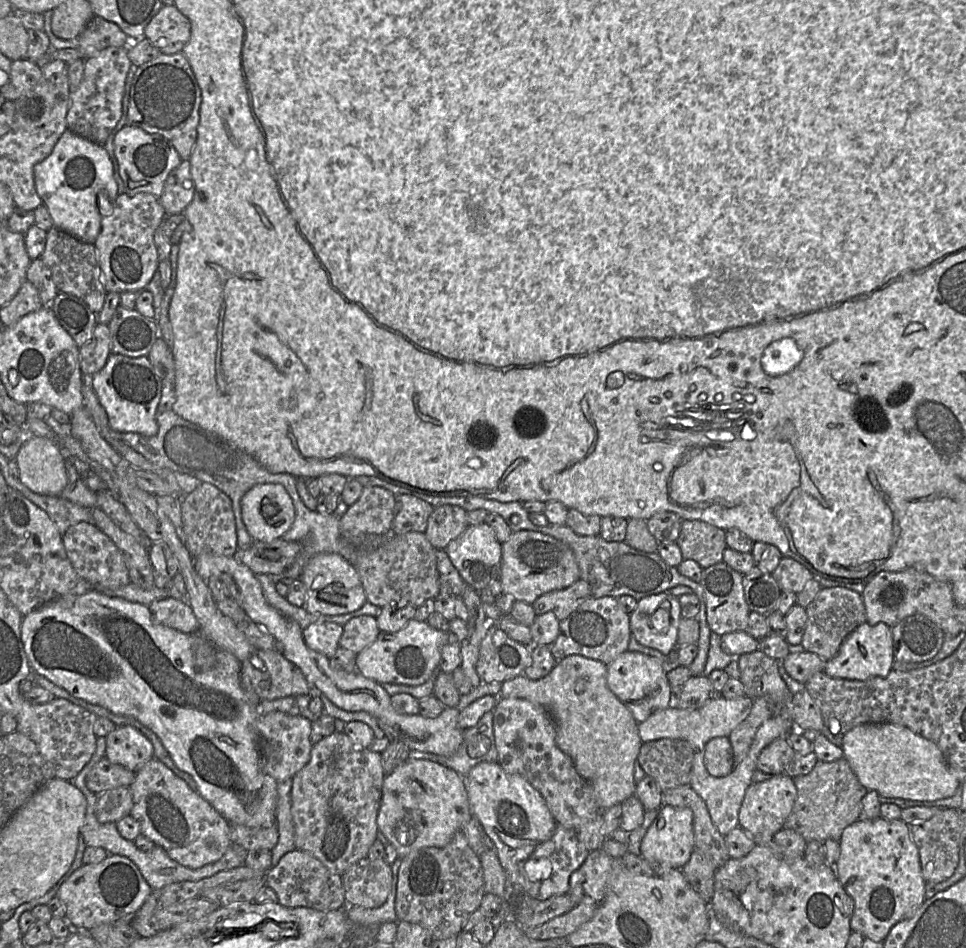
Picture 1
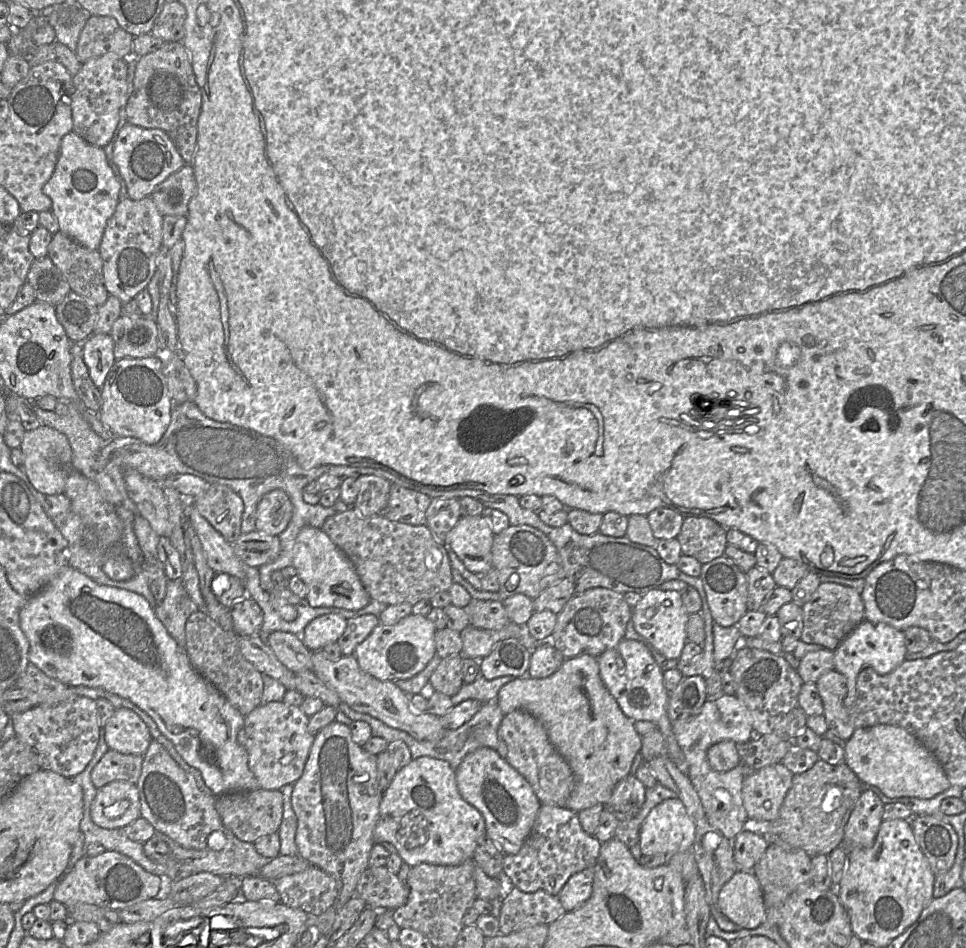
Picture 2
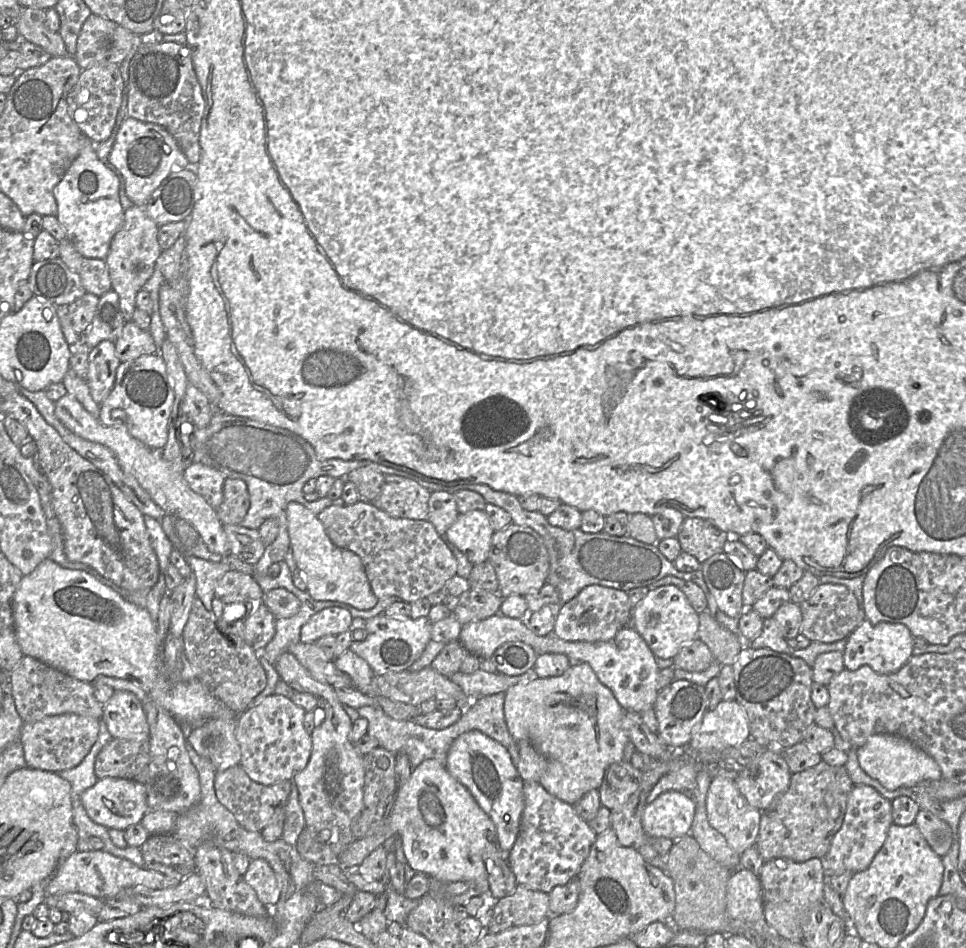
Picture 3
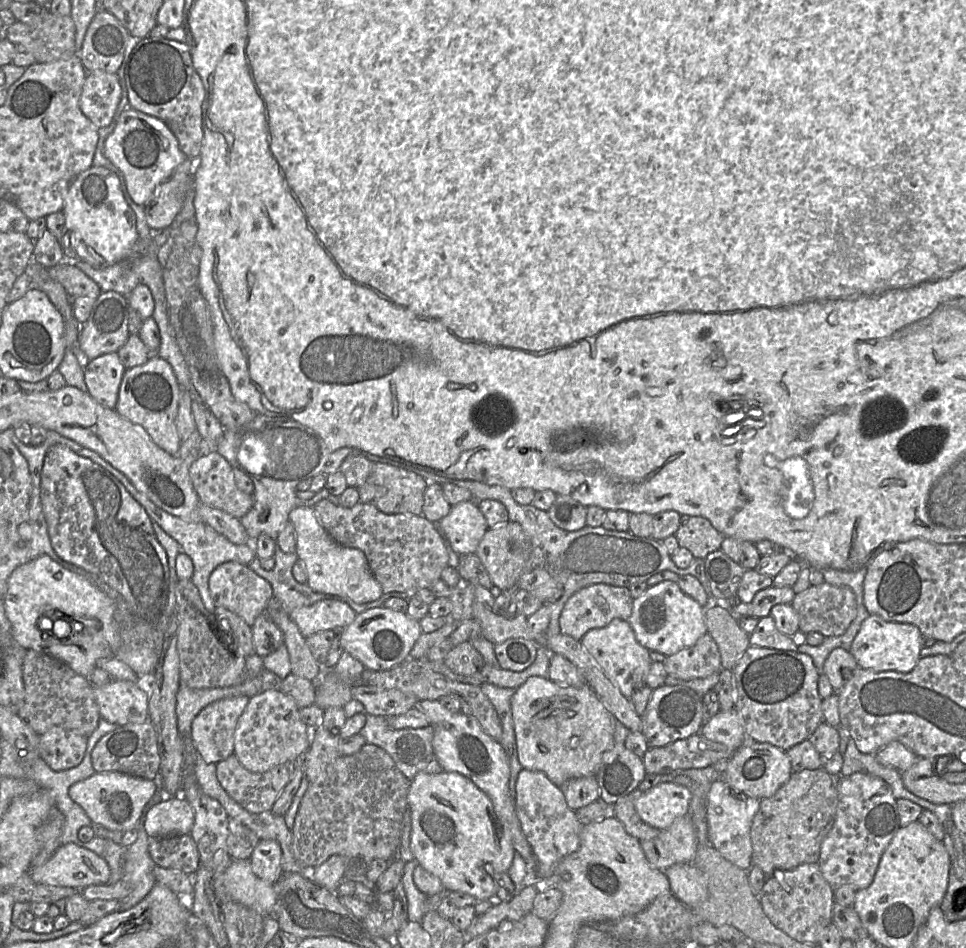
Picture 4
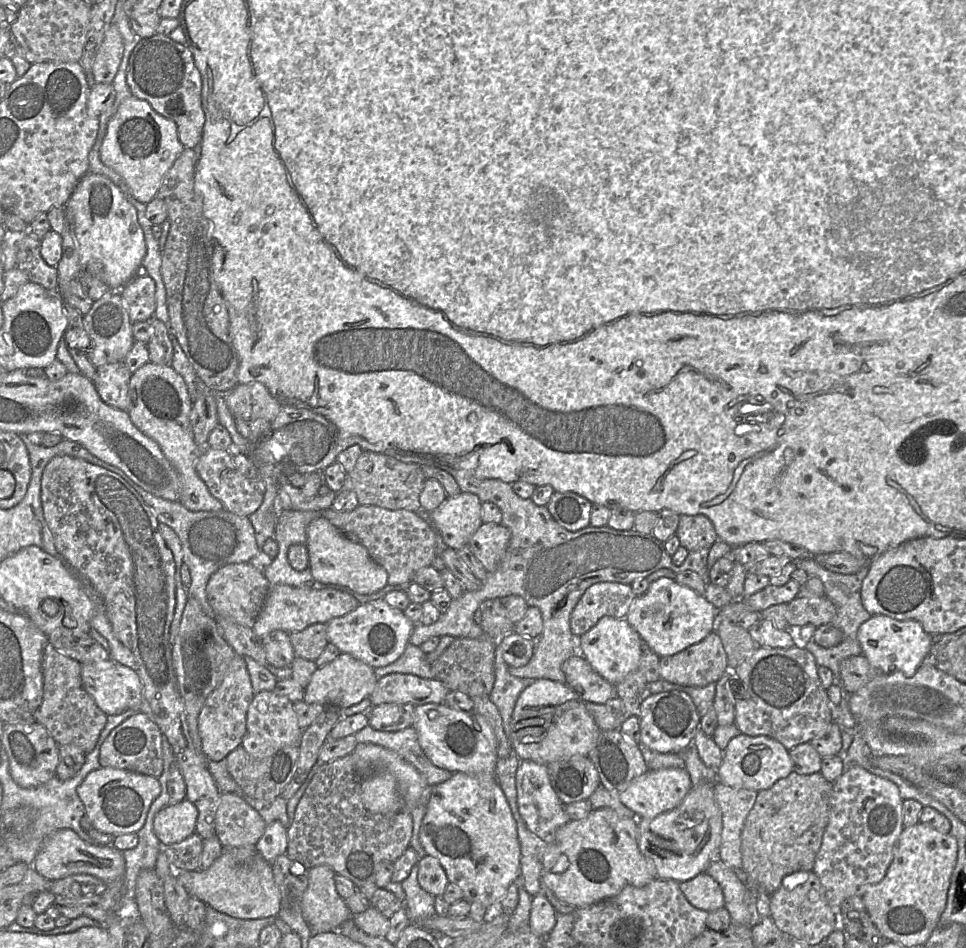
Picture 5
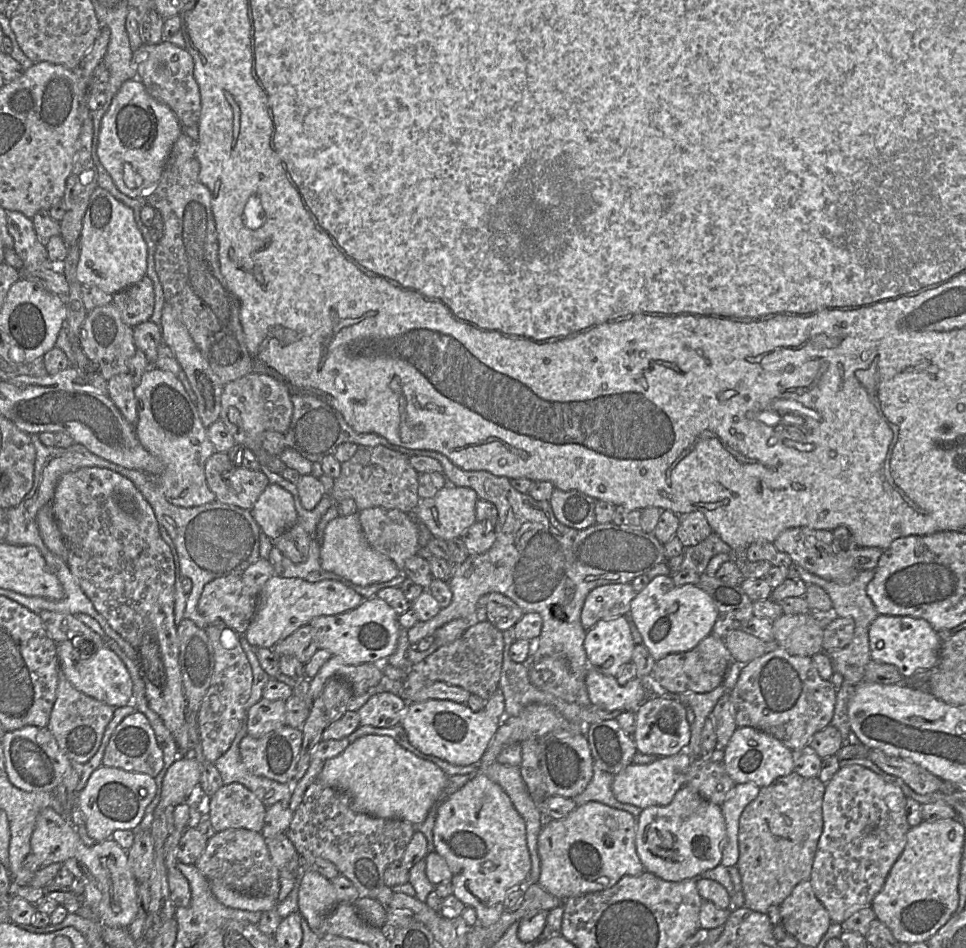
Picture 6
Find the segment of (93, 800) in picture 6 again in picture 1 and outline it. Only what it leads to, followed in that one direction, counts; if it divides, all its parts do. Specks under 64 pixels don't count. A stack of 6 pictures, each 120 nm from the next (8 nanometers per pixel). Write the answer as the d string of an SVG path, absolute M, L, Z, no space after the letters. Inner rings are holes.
M117 787L97 795L95 816L101 823L117 823L124 816L129 816L133 807L132 793L129 787Z

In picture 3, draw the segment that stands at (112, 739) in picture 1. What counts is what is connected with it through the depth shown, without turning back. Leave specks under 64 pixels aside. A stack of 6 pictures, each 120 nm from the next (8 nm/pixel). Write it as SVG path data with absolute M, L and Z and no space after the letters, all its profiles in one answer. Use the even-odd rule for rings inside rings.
M114 691L103 705L102 720L114 739L149 740L149 727L143 703L129 691Z

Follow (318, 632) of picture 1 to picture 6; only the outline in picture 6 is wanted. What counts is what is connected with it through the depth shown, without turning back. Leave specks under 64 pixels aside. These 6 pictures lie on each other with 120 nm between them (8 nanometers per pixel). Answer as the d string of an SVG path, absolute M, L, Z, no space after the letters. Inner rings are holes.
M274 574L259 593L257 610L245 637L254 648L273 649L276 644L300 627L308 625L315 617L345 613L358 607L363 600L362 595L338 580L308 582Z

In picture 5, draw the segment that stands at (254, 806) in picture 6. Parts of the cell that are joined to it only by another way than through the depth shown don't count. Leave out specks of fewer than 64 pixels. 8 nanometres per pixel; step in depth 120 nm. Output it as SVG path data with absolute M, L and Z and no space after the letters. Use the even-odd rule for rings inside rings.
M220 793L215 831L223 848L255 846L267 825L242 797Z

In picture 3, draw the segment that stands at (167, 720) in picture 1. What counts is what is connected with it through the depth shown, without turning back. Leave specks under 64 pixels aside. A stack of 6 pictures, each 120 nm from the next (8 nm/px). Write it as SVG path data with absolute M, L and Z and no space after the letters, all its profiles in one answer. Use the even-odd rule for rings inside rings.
M51 559L41 562L33 572L29 575L22 576L19 586L13 598L13 614L16 640L21 648L23 655L33 657L42 663L64 672L80 681L91 683L99 676L108 676L112 678L125 679L141 688L158 706L164 708L170 713L176 721L183 726L189 726L192 729L200 727L206 723L213 724L213 740L210 741L209 759L216 771L223 771L236 765L240 765L241 750L236 740L235 732L237 727L238 716L233 710L225 706L208 689L199 681L191 681L189 683L171 683L165 677L165 665L163 662L163 646L159 644L157 639L157 621L153 621L149 612L145 608L136 606L127 601L122 595L110 584L103 581L98 575L82 571L64 568Z

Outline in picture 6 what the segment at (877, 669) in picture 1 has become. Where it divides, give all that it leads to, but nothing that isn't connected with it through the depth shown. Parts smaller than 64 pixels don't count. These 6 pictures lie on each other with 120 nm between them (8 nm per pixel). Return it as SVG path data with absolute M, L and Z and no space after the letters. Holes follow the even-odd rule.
M878 615L869 627L868 636L871 659L896 666L905 680L911 678L917 671L937 667L942 643L938 633L924 619Z

